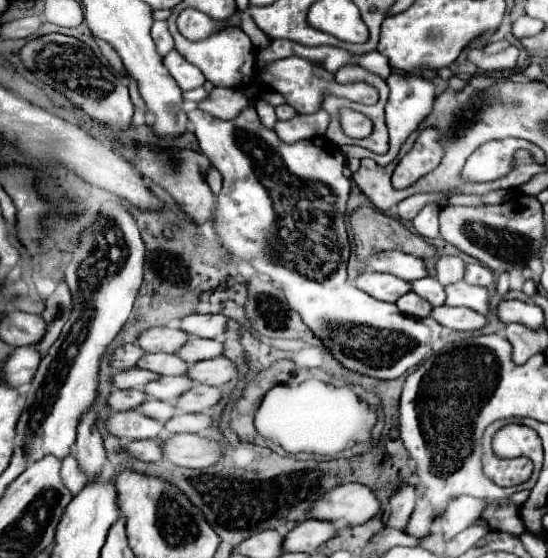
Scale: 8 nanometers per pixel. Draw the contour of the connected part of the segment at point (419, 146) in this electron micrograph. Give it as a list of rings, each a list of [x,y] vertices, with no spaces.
[[[426,127],[416,139],[414,147],[400,159],[392,183],[394,187],[408,187],[426,173],[430,173],[442,161],[442,143],[438,135],[438,127]]]

